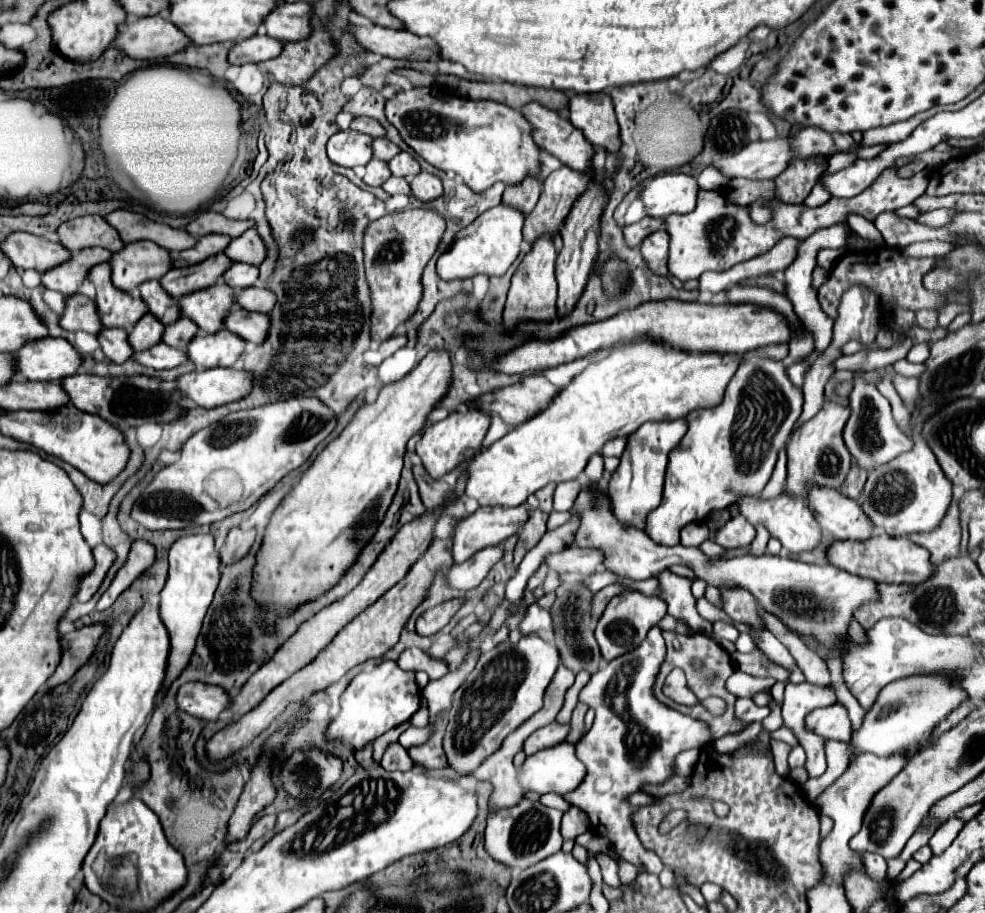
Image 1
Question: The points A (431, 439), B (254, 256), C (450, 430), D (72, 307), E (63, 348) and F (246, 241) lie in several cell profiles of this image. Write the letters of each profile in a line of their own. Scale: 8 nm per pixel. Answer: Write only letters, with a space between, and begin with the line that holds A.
A C
B F
D
E

